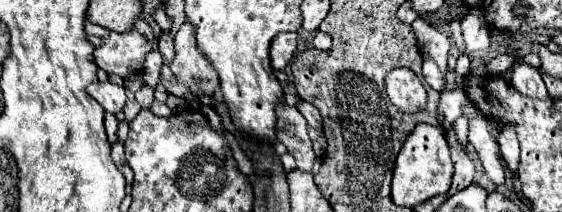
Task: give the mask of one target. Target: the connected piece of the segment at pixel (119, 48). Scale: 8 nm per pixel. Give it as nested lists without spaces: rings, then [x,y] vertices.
[[[139,31],[111,33],[103,39],[103,45],[95,49],[95,63],[105,73],[115,73],[127,77],[143,69],[145,55],[149,53],[149,43]]]

